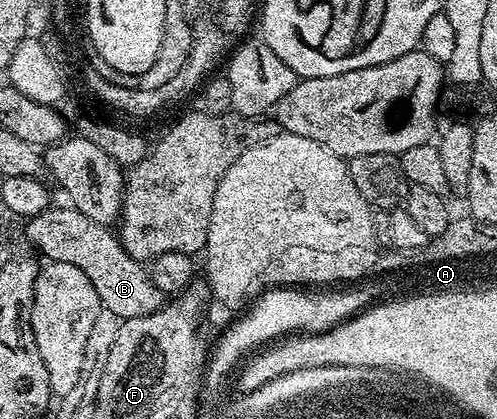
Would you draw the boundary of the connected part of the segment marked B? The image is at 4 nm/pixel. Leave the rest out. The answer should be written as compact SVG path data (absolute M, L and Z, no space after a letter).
M50 207L48 212L34 216L26 223L29 225L25 232L30 242L46 256L44 259L79 266L79 270L87 274L91 286L95 286L95 294L99 294L102 309L112 312L120 321L143 318L164 308L167 303L166 293L161 292L155 282L151 282L148 267L127 254L118 233L112 227L91 222L91 218L87 218L87 214L77 208L64 207Z

